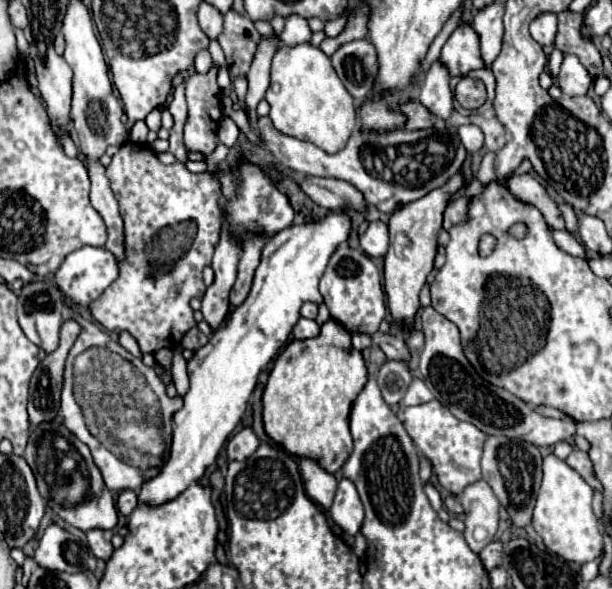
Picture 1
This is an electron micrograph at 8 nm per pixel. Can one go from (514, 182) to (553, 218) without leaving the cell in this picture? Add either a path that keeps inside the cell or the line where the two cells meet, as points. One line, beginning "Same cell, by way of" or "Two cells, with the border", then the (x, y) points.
Same cell, by way of (550, 215)

